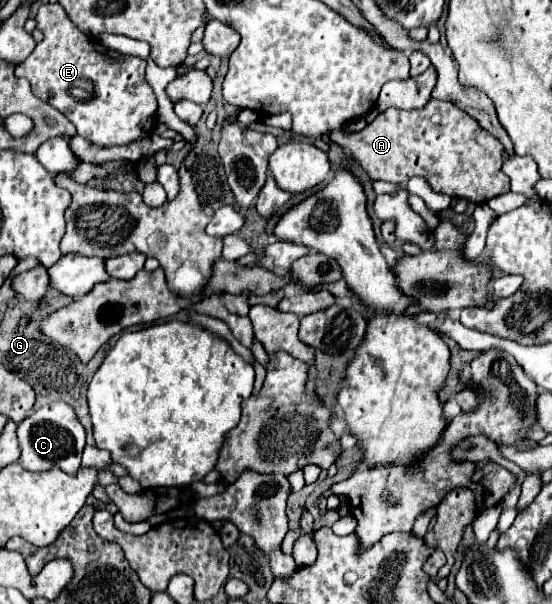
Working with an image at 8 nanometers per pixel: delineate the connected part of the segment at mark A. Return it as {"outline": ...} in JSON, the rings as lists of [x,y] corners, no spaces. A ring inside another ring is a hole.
{"outline":[[[430,98],[424,108],[416,108],[416,110],[388,108],[384,114],[376,116],[376,120],[368,124],[362,132],[346,134],[344,130],[334,130],[330,138],[342,148],[350,150],[354,160],[360,162],[360,166],[368,172],[372,180],[406,184],[412,176],[422,176],[426,178],[426,182],[432,186],[434,192],[466,198],[474,204],[484,204],[490,198],[496,198],[510,190],[510,180],[502,172],[502,164],[506,160],[502,144],[492,134],[482,130],[478,122],[474,122],[474,118],[470,118],[466,112],[458,110],[450,102]]]}

